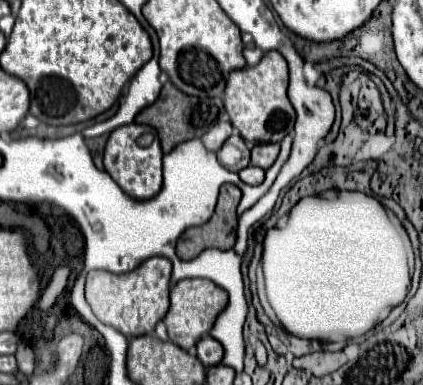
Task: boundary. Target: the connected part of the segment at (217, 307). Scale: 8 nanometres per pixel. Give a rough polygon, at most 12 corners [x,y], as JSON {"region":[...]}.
{"region":[[211,280],[177,282],[163,318],[183,350],[209,334],[227,306]]}

